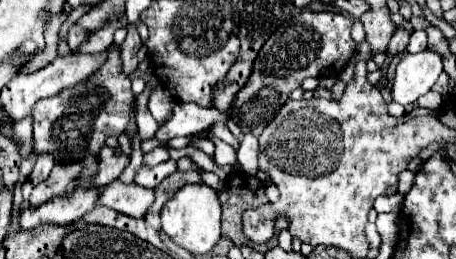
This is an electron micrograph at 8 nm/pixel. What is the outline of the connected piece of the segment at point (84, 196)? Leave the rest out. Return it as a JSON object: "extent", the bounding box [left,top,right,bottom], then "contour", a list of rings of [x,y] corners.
{"extent":[18,189,98,229],"contour":[[[76,189],[72,193],[54,197],[46,205],[38,209],[26,209],[20,211],[18,223],[22,229],[34,229],[42,223],[58,223],[58,225],[70,225],[76,219],[80,219],[84,213],[88,213],[98,203],[98,191],[82,191]]]}

